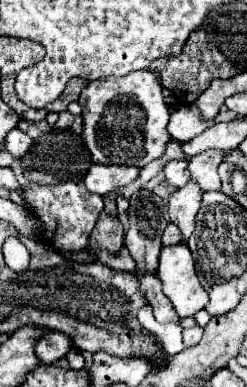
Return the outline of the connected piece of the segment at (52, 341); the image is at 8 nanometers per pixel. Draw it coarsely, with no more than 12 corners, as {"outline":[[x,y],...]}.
{"outline":[[50,331],[36,341],[36,357],[54,363],[72,347],[70,337]]}

